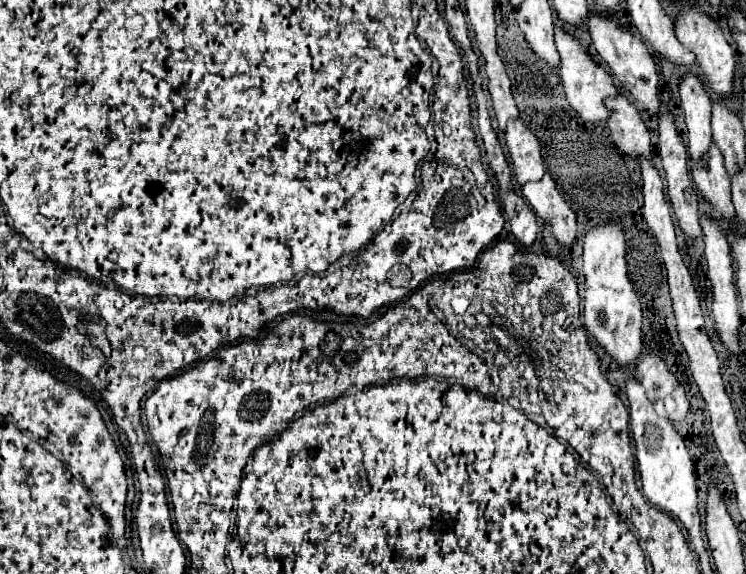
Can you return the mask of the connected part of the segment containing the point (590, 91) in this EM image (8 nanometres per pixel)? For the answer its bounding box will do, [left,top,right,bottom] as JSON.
[556,29,618,125]

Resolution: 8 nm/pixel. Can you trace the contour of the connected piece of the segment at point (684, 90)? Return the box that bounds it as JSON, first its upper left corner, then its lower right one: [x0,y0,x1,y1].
[680,75,712,163]

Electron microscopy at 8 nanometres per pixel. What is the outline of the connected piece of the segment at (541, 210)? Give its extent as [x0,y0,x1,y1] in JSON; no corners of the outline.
[522,173,578,245]

